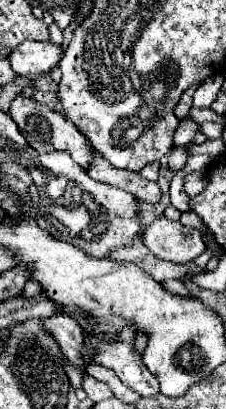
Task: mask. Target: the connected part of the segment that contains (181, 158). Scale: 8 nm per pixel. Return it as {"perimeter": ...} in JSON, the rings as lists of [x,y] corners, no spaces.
{"perimeter":[[[173,146],[169,152],[169,158],[167,158],[167,168],[169,170],[181,170],[187,164],[189,156],[191,154],[189,154],[189,150],[185,150],[185,146]]]}

